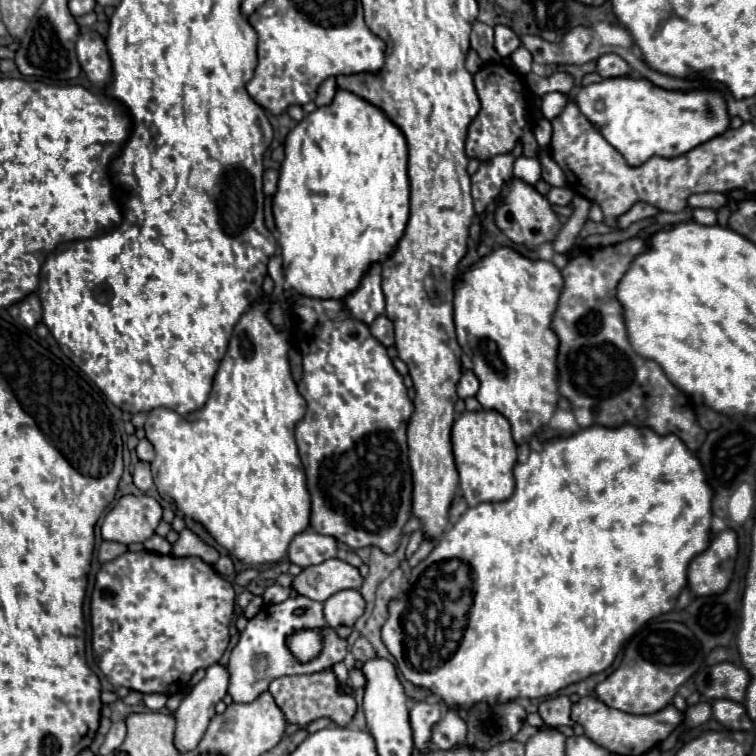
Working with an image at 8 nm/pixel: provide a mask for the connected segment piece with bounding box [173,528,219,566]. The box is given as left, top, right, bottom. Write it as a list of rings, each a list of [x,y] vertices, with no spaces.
[[[185,528],[181,534],[179,534],[179,540],[173,544],[173,554],[175,556],[197,556],[197,558],[203,558],[207,564],[215,564],[217,558],[219,558],[219,552],[205,544],[197,534],[193,534],[189,528]]]

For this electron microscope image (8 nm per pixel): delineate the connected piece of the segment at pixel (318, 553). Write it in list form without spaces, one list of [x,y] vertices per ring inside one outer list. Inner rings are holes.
[[[305,530],[297,534],[289,546],[289,560],[301,568],[321,564],[337,554],[337,540],[331,536],[317,534],[313,530]]]

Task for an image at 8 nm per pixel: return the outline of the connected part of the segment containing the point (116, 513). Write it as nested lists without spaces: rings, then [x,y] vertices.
[[[123,496],[111,512],[105,516],[101,534],[103,540],[133,544],[145,542],[155,534],[157,524],[161,522],[163,508],[151,496]]]

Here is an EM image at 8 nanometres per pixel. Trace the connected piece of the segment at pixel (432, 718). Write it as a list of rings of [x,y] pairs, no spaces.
[[[417,702],[411,712],[411,728],[413,728],[413,740],[415,740],[415,748],[421,754],[427,754],[433,750],[433,742],[431,742],[431,734],[435,724],[441,720],[441,704],[439,702]]]

